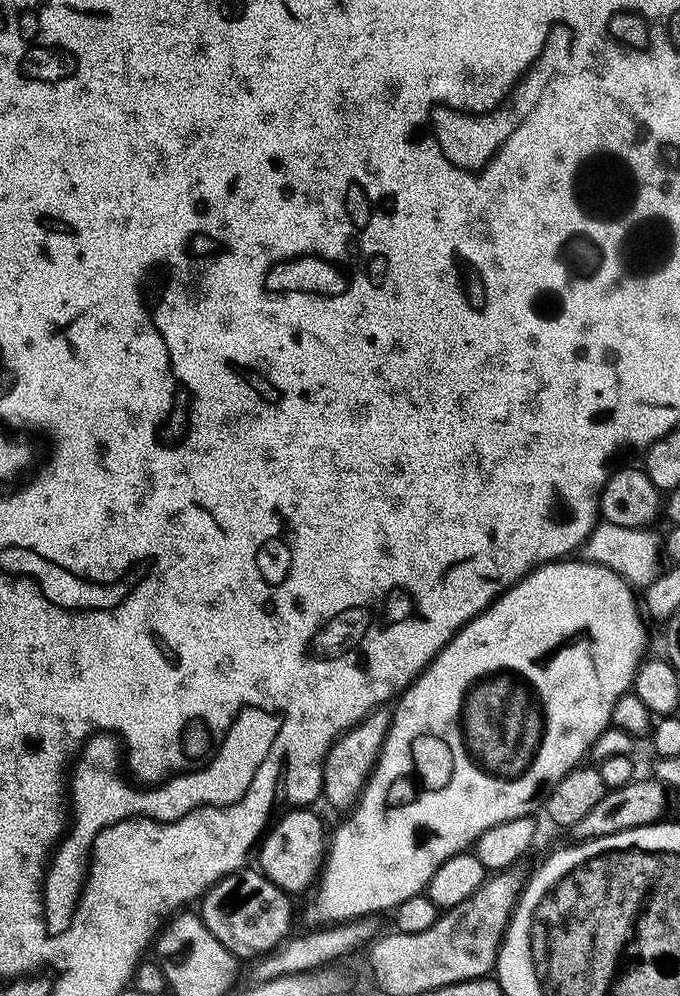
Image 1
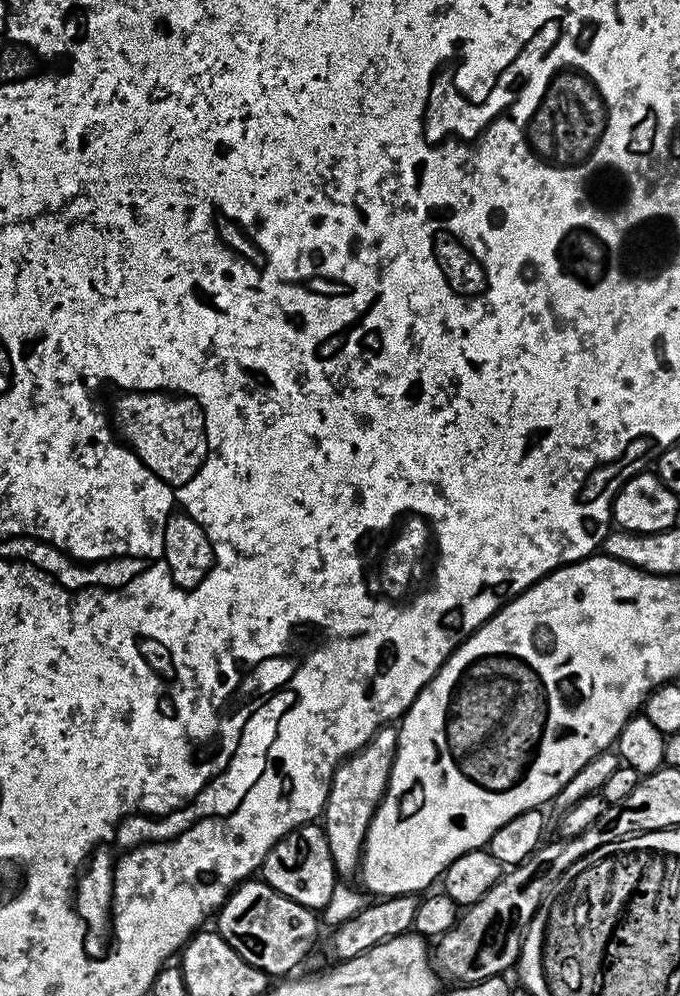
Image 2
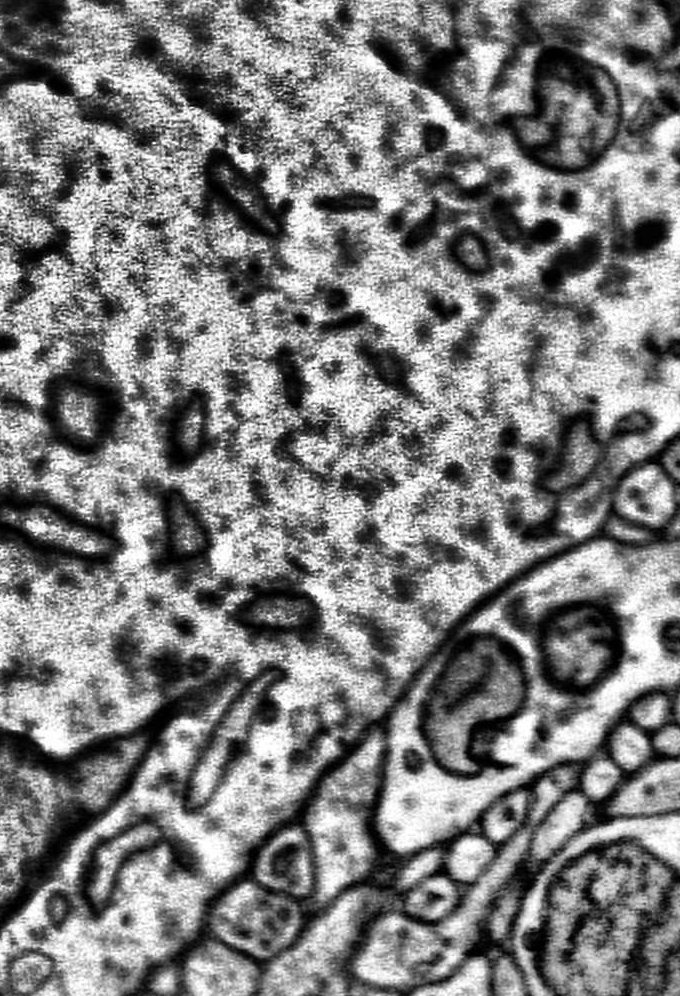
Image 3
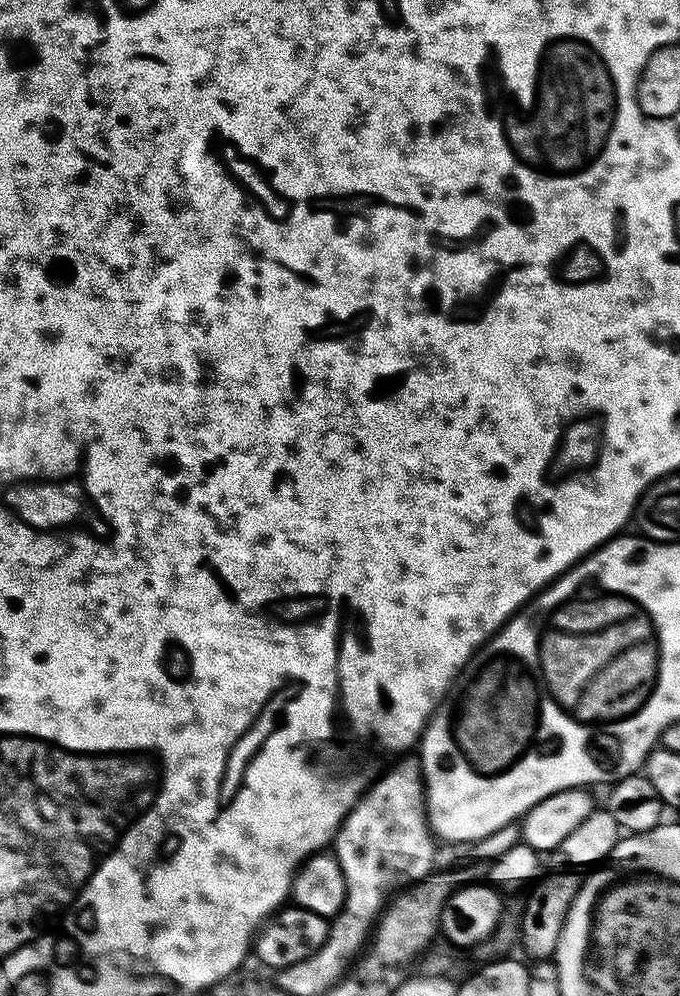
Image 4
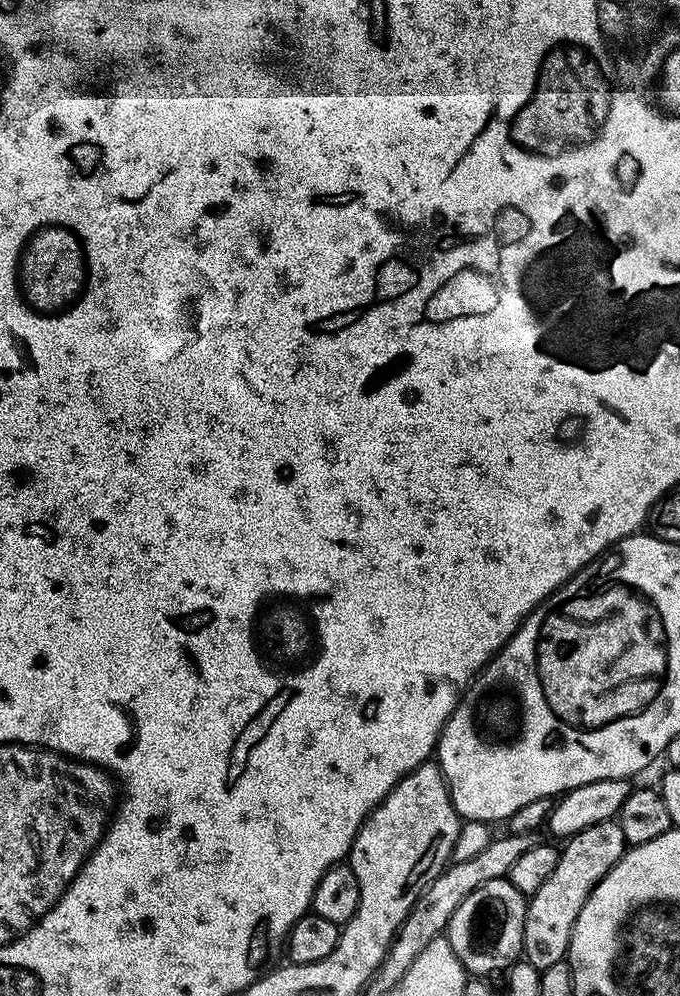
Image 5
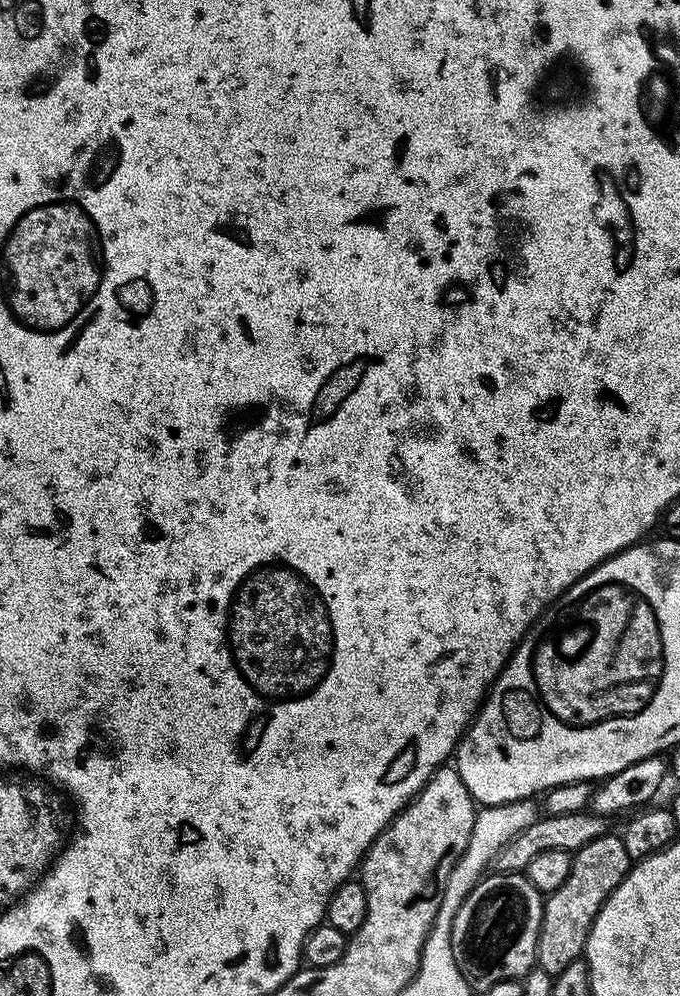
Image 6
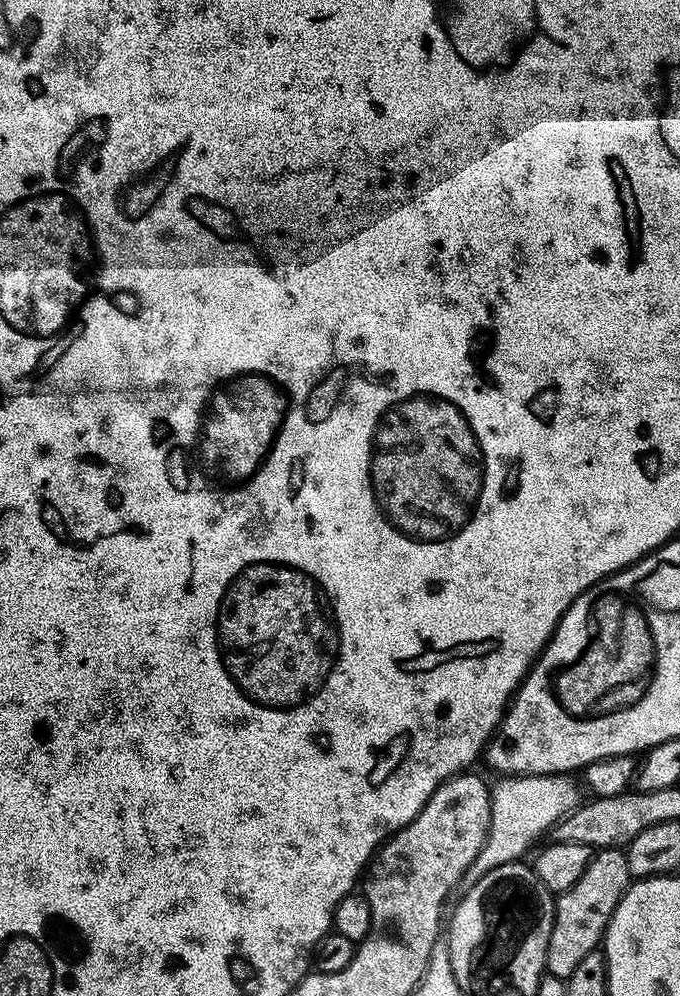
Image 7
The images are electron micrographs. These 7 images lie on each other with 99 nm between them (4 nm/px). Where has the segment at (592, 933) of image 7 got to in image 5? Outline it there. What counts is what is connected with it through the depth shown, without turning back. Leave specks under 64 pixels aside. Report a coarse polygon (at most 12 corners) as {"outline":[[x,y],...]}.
{"outline":[[616,820],[567,837],[526,910],[522,956],[567,961],[574,922],[626,851]]}

